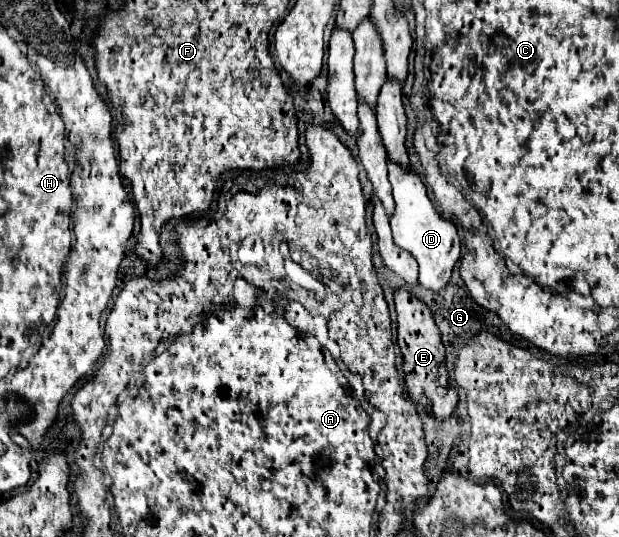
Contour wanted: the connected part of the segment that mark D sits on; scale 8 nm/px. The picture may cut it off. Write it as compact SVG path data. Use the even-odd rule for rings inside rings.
M387 157L387 169L389 169L389 181L393 185L393 199L395 199L395 211L391 217L393 239L401 249L409 251L417 259L419 283L427 289L439 291L451 279L451 271L453 271L455 263L459 261L461 241L459 241L457 227L453 221L445 219L433 207L421 177L413 169L409 169L409 173L405 173L405 169L397 169L397 165L393 165L393 161L389 161L389 157Z

